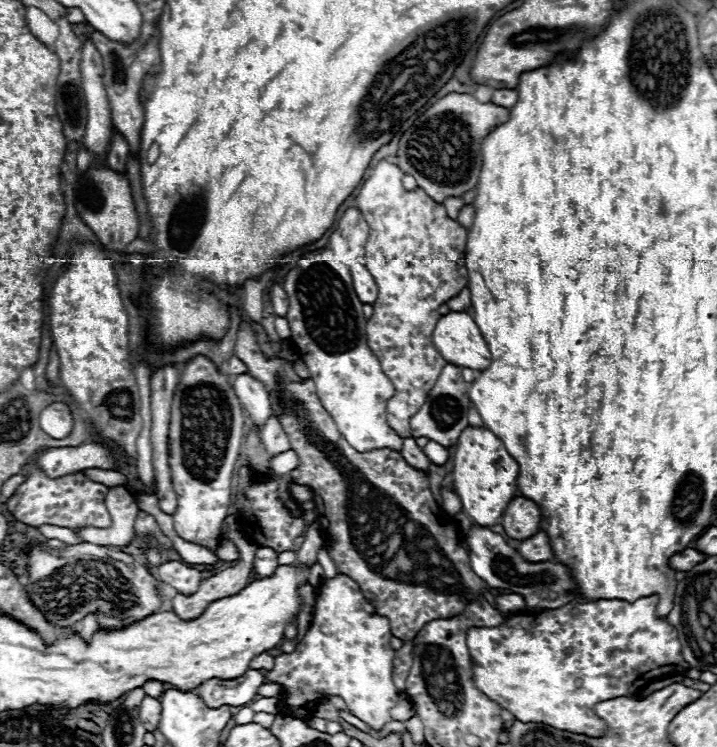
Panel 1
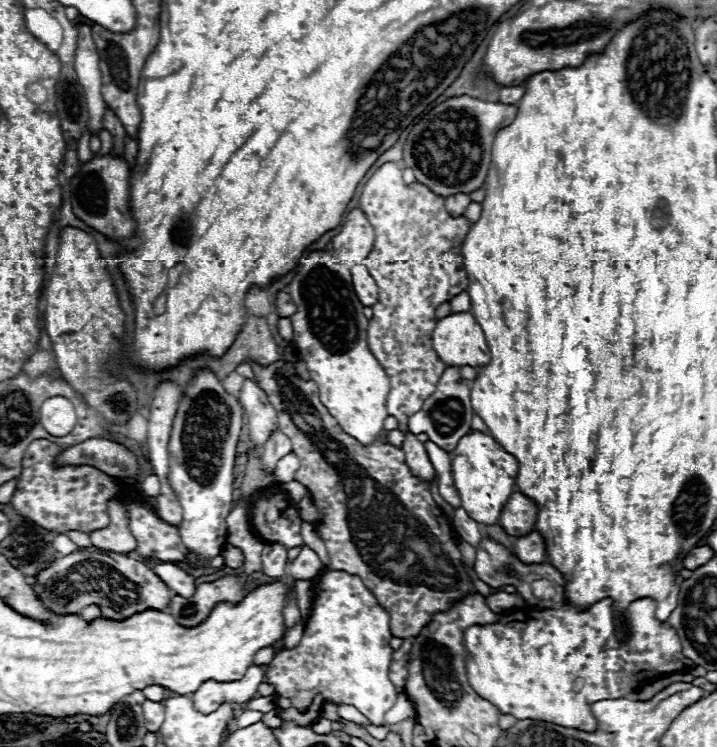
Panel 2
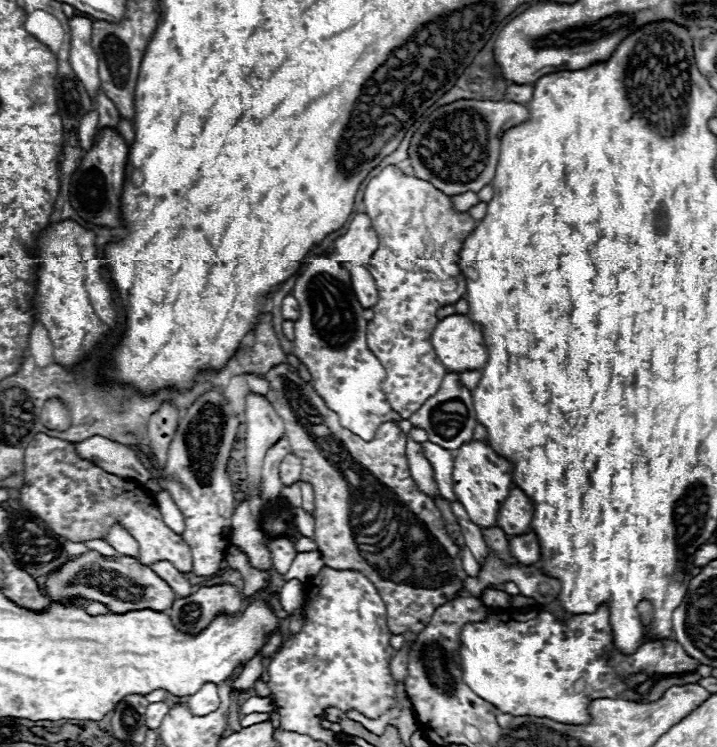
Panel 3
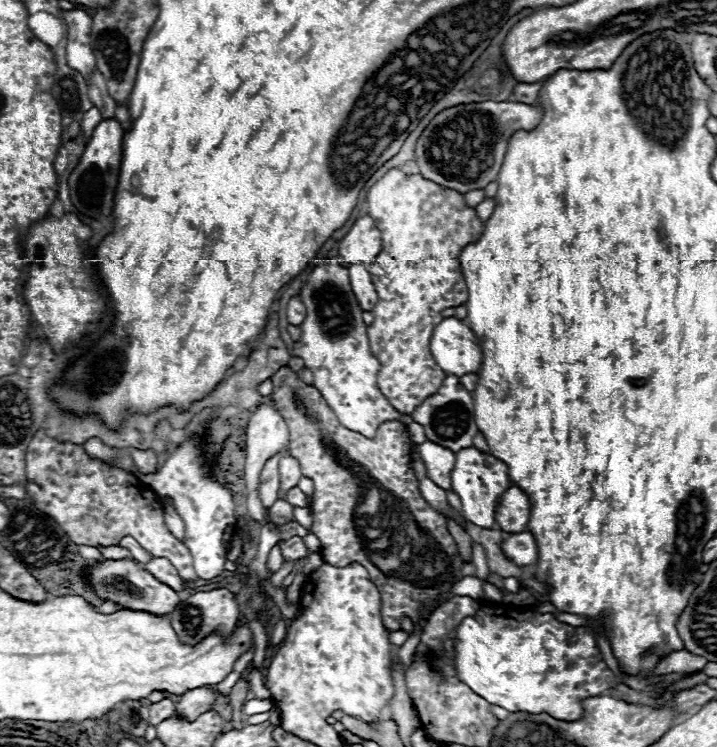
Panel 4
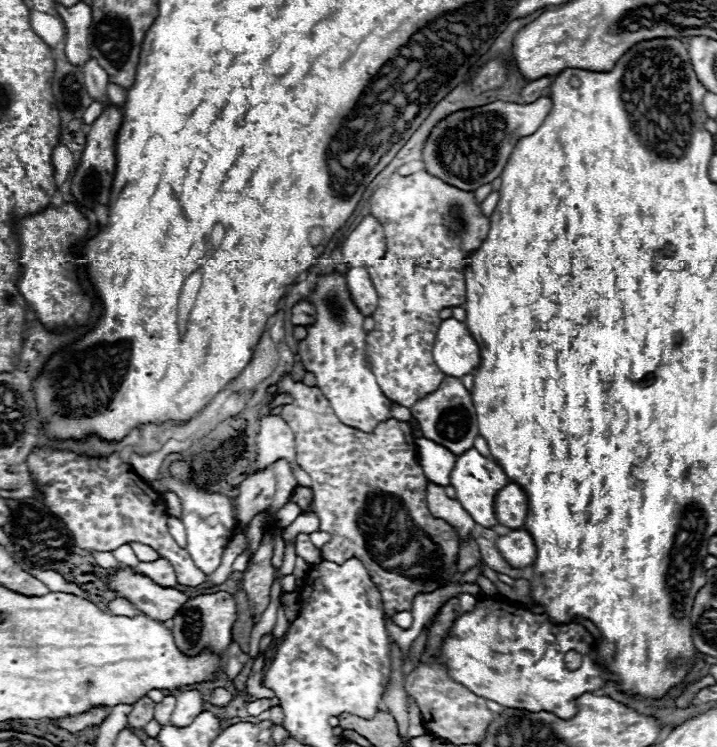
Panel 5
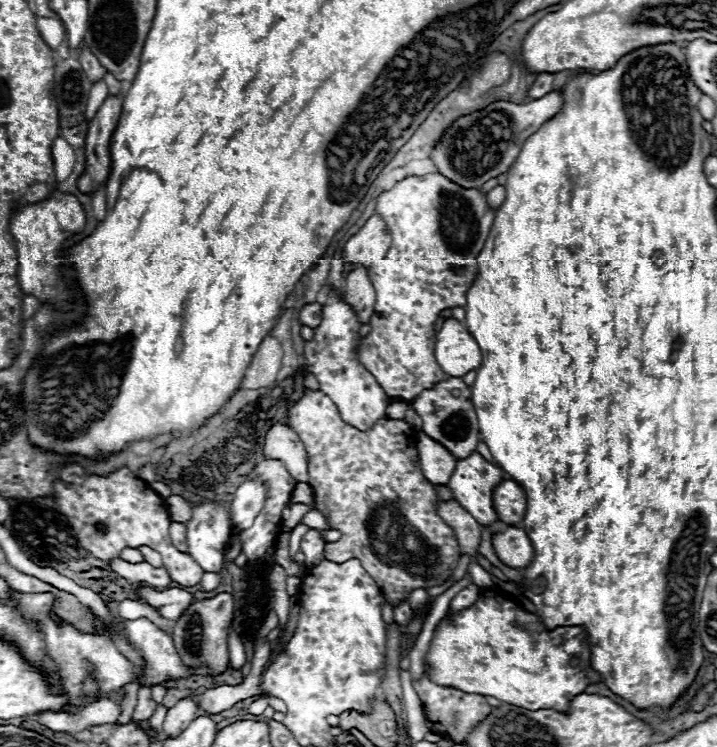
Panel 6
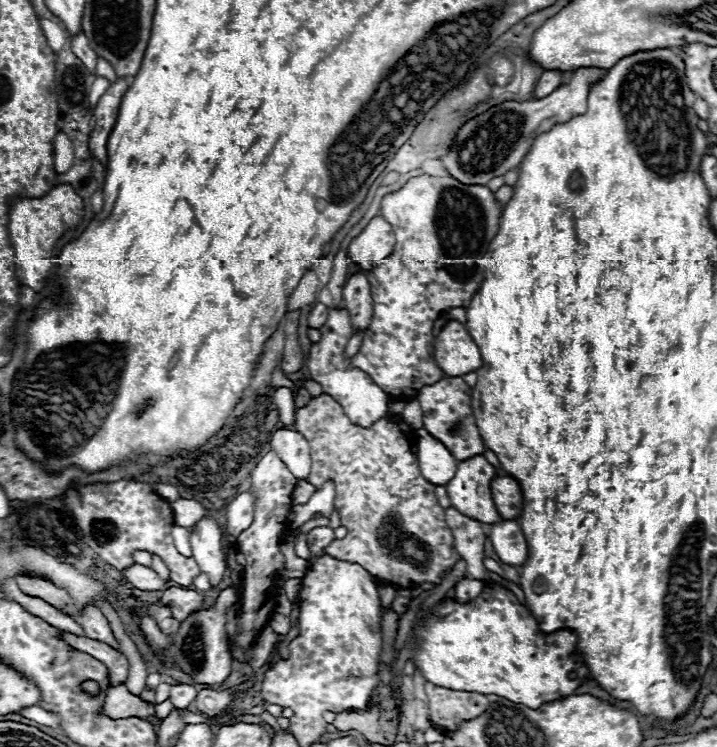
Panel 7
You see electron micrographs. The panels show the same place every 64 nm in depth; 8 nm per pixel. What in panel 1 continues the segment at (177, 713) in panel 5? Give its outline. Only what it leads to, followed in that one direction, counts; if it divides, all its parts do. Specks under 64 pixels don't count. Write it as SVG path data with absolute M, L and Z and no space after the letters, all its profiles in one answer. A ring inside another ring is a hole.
M250 668L240 678L232 678L232 680L212 678L208 682L200 684L196 690L210 708L218 708L224 704L242 706L242 704L254 700L254 696L262 684L264 684L262 672Z

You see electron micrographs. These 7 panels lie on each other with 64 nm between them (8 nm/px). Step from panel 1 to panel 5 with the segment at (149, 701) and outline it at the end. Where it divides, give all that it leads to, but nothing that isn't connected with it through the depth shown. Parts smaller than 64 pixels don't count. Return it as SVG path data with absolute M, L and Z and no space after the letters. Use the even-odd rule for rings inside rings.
M166 696L162 702L158 702L154 706L154 720L158 724L166 724L168 718L170 718L170 714L172 714L172 710L174 710L174 706L176 706L176 700L172 696Z

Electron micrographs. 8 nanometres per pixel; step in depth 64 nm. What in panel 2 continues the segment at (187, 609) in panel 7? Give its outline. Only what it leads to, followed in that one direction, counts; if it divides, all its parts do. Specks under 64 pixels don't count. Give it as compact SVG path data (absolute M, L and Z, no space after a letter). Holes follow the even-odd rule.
M96 546L78 548L70 556L52 560L40 568L36 582L36 596L54 614L80 614L86 606L96 604L110 608L118 618L130 618L140 610L164 610L170 602L166 584L144 564L128 554L112 554Z

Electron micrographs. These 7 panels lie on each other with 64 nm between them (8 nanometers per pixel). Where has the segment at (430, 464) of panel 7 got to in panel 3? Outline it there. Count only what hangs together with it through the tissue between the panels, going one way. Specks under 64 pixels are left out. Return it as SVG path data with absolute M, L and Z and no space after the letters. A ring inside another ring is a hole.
M424 442L422 448L424 448L424 454L426 454L428 462L432 464L434 480L438 484L440 496L450 500L450 502L456 500L456 494L452 490L452 464L454 464L454 458L452 458L450 450L444 450L442 446L436 446L432 442Z

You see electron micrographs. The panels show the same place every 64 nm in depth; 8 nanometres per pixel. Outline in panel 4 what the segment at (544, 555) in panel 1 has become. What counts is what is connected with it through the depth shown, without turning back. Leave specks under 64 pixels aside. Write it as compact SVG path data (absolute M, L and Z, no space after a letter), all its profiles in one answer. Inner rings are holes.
M530 532L512 534L508 540L504 540L502 550L518 566L528 566L538 560L538 546Z

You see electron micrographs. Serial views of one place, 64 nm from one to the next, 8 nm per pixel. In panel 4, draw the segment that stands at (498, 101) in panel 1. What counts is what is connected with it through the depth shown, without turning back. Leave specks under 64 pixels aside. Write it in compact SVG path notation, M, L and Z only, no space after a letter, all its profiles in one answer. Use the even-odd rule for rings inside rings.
M534 82L534 84L516 84L516 86L514 86L514 94L510 96L510 100L522 102L522 104L534 104L536 98L538 98L540 86L542 86L542 82Z

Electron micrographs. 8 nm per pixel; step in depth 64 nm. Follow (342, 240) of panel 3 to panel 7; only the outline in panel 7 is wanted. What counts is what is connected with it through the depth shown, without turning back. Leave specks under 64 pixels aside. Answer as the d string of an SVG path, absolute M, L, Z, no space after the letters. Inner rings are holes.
M374 216L368 226L348 244L348 258L362 270L384 262L394 250L396 238L390 224L382 216Z

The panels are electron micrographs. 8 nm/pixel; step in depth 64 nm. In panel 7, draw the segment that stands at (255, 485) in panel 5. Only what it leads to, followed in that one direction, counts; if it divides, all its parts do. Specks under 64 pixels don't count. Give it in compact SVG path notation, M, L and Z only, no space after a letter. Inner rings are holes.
M250 490L248 492L240 492L230 502L230 506L226 510L226 528L224 528L224 536L230 542L234 542L236 536L252 524L254 508L256 508L256 496Z

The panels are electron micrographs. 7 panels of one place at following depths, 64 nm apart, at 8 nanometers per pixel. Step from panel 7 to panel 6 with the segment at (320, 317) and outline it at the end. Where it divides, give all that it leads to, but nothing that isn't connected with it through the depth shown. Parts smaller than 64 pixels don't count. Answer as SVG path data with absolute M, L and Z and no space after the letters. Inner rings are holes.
M314 302L314 304L306 304L306 306L302 306L300 310L298 310L298 320L300 320L300 324L304 324L304 326L310 326L310 328L316 328L318 324L320 324L320 304L318 302Z

